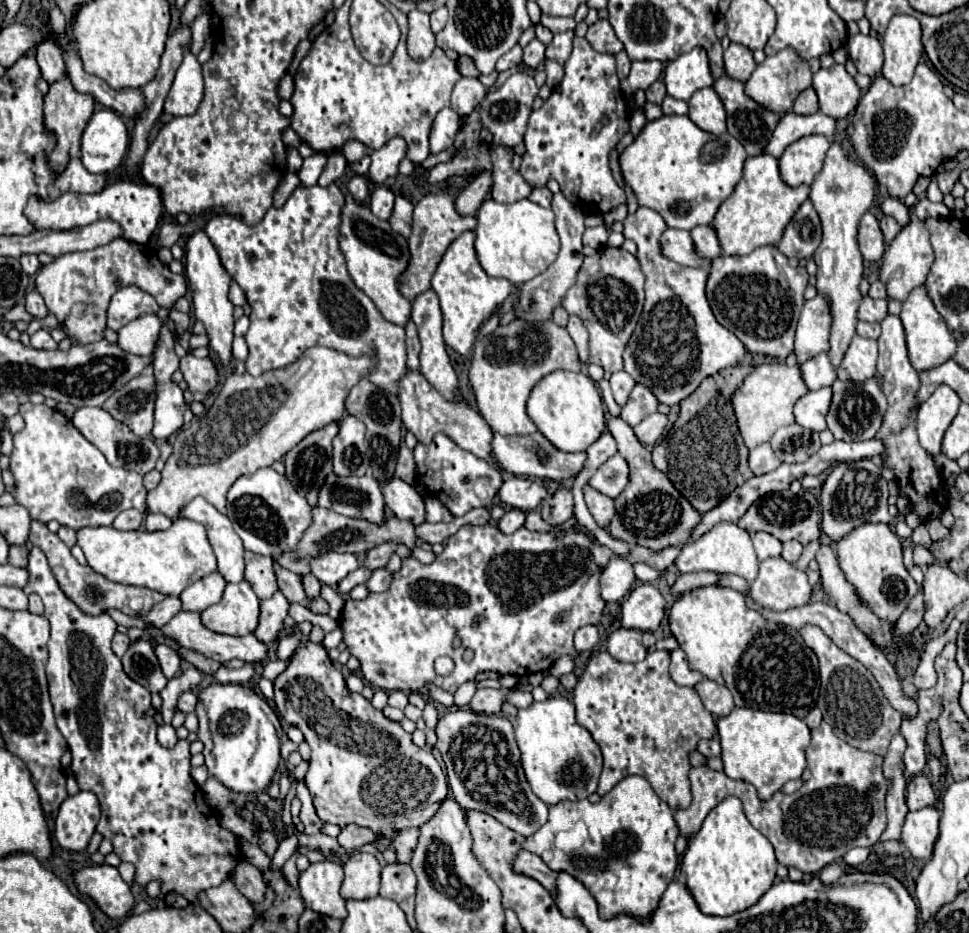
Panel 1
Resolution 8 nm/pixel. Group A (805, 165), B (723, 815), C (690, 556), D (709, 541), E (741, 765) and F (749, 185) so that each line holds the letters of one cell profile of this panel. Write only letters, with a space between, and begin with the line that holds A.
A
B
C D
E
F

